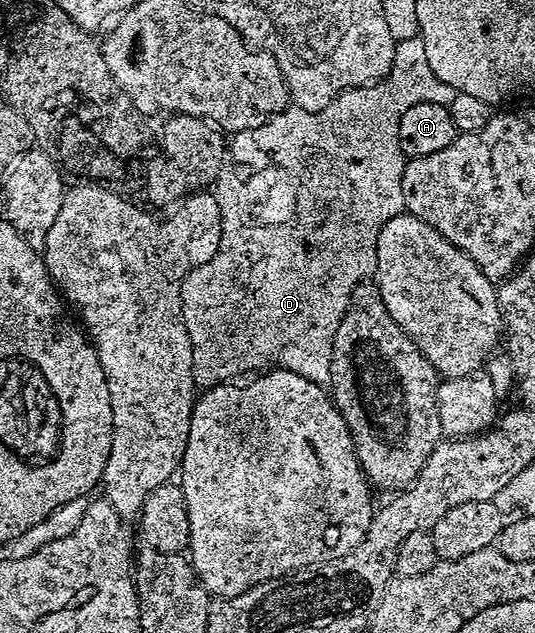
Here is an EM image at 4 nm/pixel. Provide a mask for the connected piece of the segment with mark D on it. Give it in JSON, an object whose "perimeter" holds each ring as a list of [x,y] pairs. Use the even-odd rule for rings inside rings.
{"perimeter":[[[421,38],[403,39],[395,46],[393,64],[391,65],[388,75],[386,75],[384,79],[372,85],[352,87],[350,91],[345,91],[339,97],[335,97],[335,101],[331,101],[331,105],[327,105],[327,109],[323,109],[322,111],[305,111],[302,107],[290,105],[286,107],[285,110],[280,111],[277,115],[272,115],[263,125],[255,125],[255,129],[243,129],[242,131],[232,132],[231,138],[227,143],[227,158],[223,164],[219,182],[215,187],[215,194],[219,201],[219,209],[221,210],[221,240],[219,241],[219,249],[215,253],[215,257],[211,257],[211,261],[207,261],[207,265],[199,265],[199,269],[195,269],[186,277],[183,281],[183,289],[181,290],[181,312],[183,313],[183,321],[185,322],[185,328],[187,329],[187,337],[191,341],[191,349],[193,350],[193,377],[202,388],[208,389],[210,387],[216,387],[219,383],[227,383],[236,380],[235,377],[240,371],[254,370],[253,372],[256,372],[258,369],[265,369],[270,365],[277,364],[280,364],[286,371],[294,371],[295,373],[302,375],[307,381],[311,381],[312,383],[320,383],[322,385],[328,384],[329,374],[331,373],[331,349],[333,348],[333,342],[335,341],[335,329],[339,329],[339,321],[343,321],[343,317],[347,313],[349,302],[353,296],[353,290],[356,287],[360,287],[363,281],[368,280],[370,276],[376,272],[377,246],[379,245],[379,233],[383,229],[383,225],[391,217],[400,215],[405,211],[403,195],[393,195],[393,191],[389,191],[389,179],[381,179],[381,183],[385,183],[385,187],[381,187],[381,191],[369,193],[367,185],[359,185],[361,179],[357,179],[357,183],[353,181],[351,161],[343,161],[343,159],[393,159],[393,167],[405,167],[407,156],[401,152],[401,146],[399,145],[399,121],[401,120],[401,115],[407,113],[407,109],[411,109],[411,105],[419,105],[420,103],[444,103],[447,105],[456,97],[457,93],[458,92],[454,87],[447,85],[443,81],[439,81],[439,77],[435,77],[435,72],[431,70],[431,65],[427,62],[427,49],[423,45]]]}

